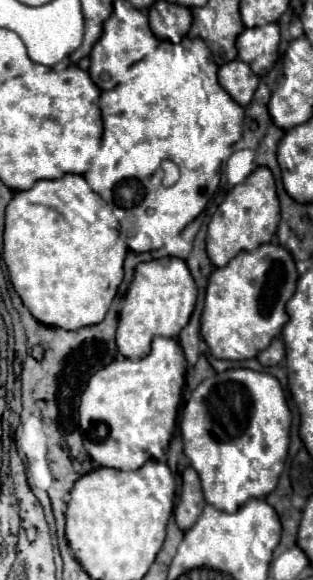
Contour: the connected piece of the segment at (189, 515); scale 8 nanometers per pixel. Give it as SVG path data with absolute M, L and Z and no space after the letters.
M186 467L182 473L182 493L180 493L180 501L174 509L174 517L176 517L176 525L186 531L190 529L198 515L202 513L202 509L206 507L202 489L200 489L200 477L192 467Z

